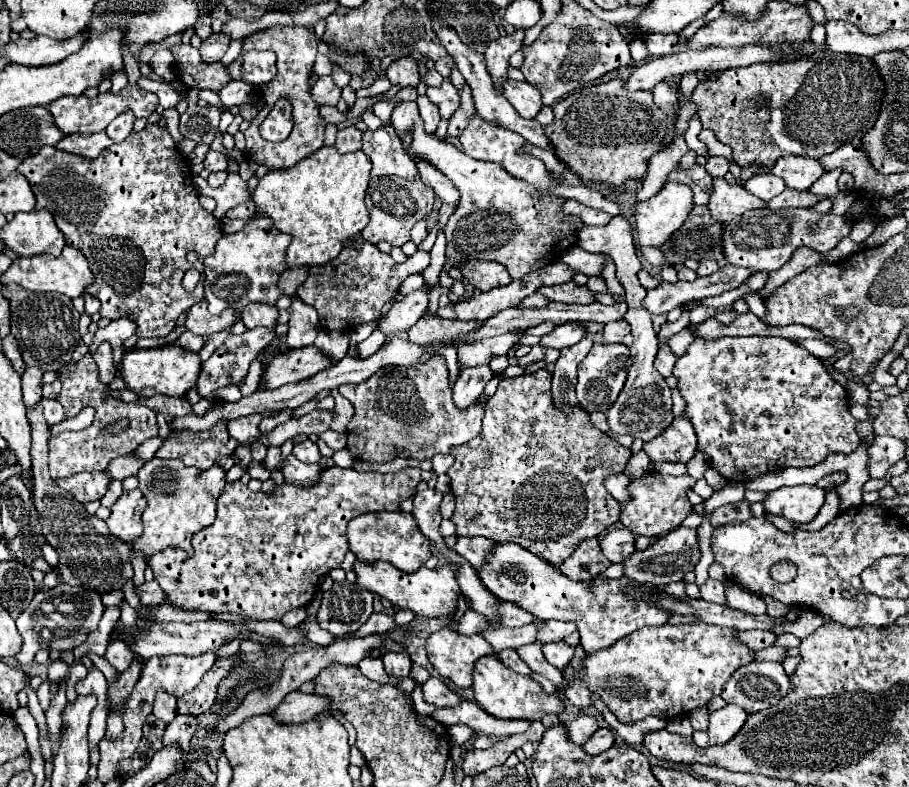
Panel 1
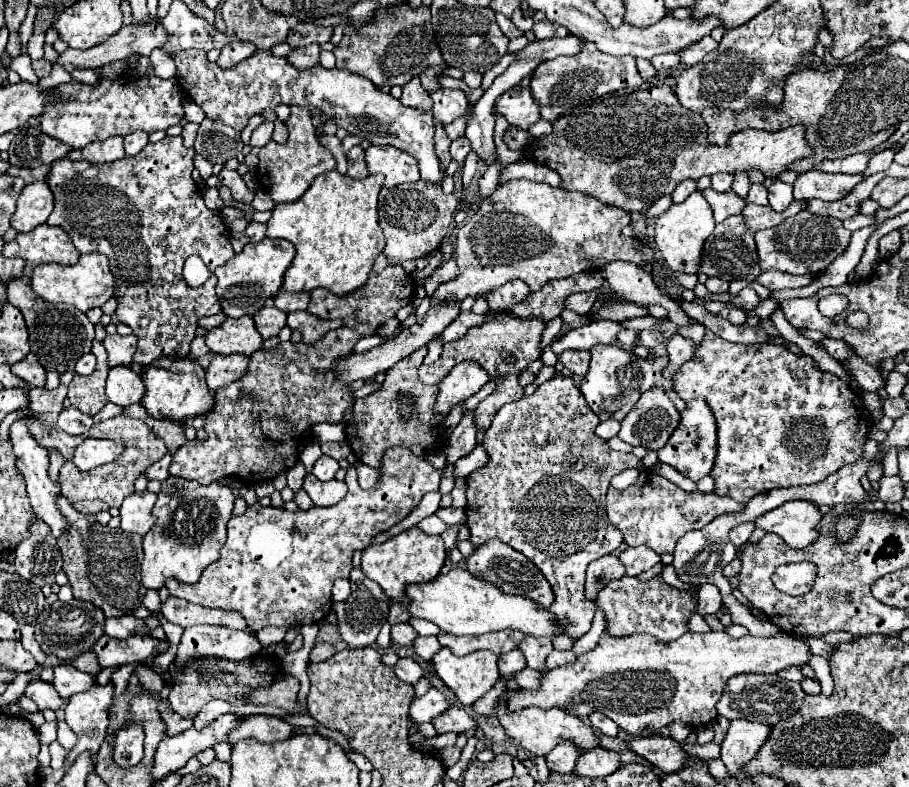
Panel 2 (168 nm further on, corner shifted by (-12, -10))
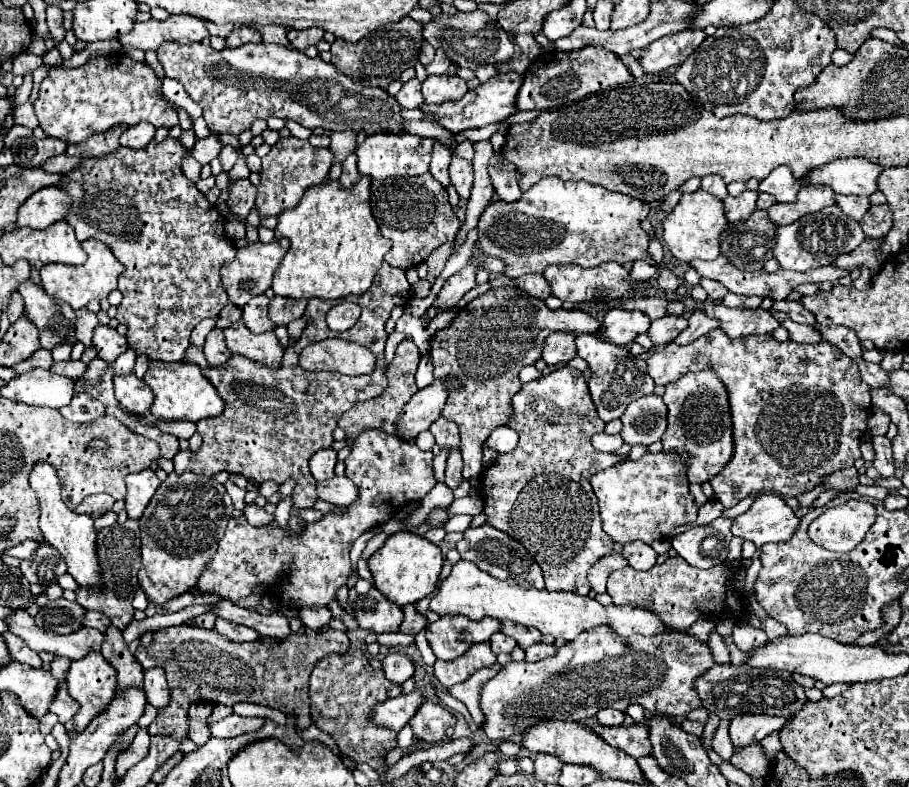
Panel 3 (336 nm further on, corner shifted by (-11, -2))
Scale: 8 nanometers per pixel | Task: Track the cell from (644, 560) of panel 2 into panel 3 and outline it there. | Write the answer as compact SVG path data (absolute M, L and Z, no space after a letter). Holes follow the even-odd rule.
M639 541L627 543L627 545L623 547L623 557L625 557L625 559L629 561L629 565L631 565L633 569L637 569L637 571L647 571L647 569L651 569L651 567L655 565L655 561L657 561L657 553L653 551L653 547L647 545L647 543L639 543Z

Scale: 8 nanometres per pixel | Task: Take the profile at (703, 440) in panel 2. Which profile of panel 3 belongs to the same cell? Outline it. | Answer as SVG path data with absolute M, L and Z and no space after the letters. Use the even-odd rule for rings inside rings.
M703 369L683 375L679 381L665 385L663 401L669 409L669 425L663 433L663 449L691 453L691 467L687 477L691 483L707 483L733 457L733 423L729 409L729 395L715 371Z

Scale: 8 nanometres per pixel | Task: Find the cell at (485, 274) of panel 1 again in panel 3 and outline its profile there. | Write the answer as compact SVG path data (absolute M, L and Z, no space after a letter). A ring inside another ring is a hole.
M527 273L527 275L519 277L517 279L517 287L525 289L527 293L531 293L533 297L539 297L539 299L547 299L551 295L551 285L543 277L543 273L537 273L537 275Z

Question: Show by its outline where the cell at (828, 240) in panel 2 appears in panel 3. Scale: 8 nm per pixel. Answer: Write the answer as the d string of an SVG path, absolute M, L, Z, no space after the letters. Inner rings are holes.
M825 207L815 215L805 215L803 219L777 229L775 259L783 269L809 271L823 265L831 265L839 255L857 249L863 239L865 235L855 219L847 217L839 207Z

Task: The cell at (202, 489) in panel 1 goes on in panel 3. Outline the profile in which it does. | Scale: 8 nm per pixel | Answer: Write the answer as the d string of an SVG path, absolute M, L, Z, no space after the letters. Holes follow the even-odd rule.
M169 473L139 519L143 563L139 571L139 585L151 603L161 605L197 585L203 569L211 563L219 547L231 513L231 497L213 477Z

